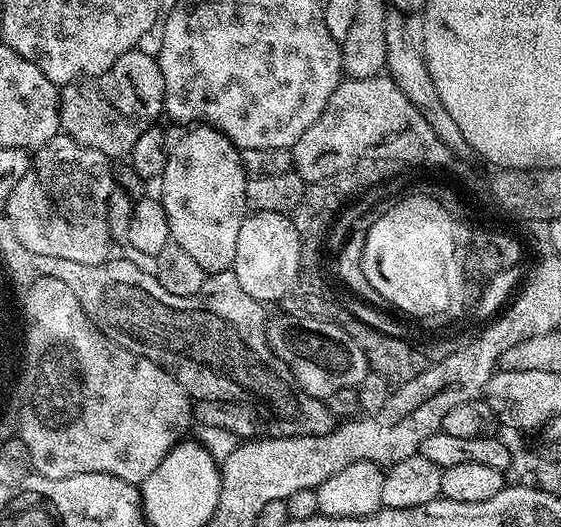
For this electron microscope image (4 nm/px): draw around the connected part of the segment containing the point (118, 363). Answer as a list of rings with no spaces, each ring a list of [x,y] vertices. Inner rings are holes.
[[[59,278],[36,280],[33,292],[27,292],[27,315],[27,402],[21,410],[19,438],[27,446],[32,471],[47,478],[98,472],[140,485],[188,433],[191,400],[189,404],[186,389],[174,373],[106,338],[83,314],[75,294]]]

